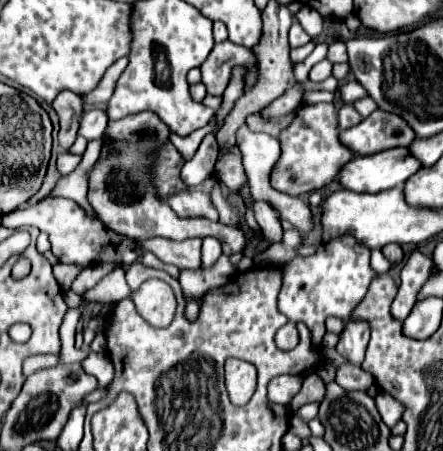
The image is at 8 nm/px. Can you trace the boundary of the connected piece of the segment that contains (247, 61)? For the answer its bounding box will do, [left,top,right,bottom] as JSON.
[201,40,259,96]

